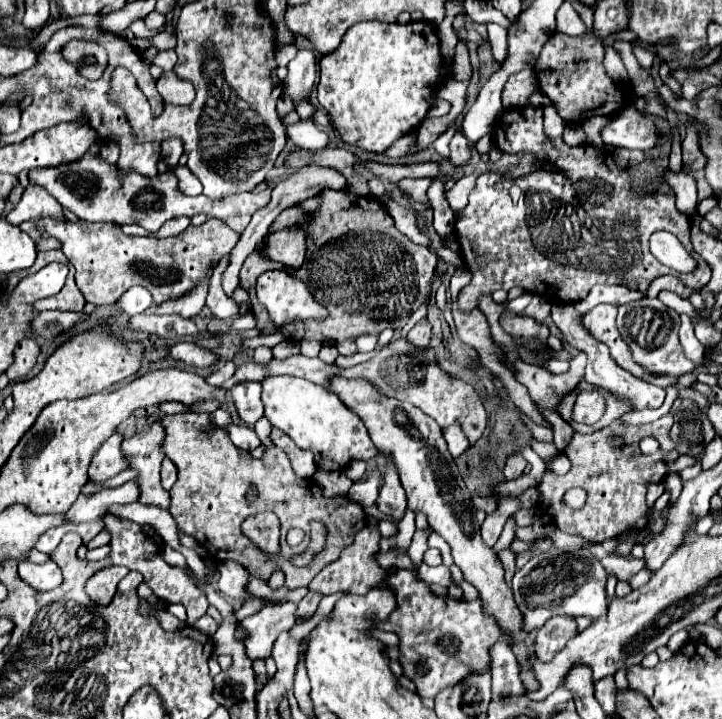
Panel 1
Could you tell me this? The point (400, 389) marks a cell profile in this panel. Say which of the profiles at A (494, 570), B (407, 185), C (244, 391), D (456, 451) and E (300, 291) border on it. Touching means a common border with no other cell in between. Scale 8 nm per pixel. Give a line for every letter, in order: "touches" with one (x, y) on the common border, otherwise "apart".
A: touches (388, 396)
B: apart
C: touches (244, 380)
D: touches (461, 429)
E: apart

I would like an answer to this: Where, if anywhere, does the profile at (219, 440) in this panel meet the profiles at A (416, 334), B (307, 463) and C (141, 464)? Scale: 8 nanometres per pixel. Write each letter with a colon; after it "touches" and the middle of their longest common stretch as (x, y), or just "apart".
A: apart
B: touches (291, 464)
C: touches (163, 436)

